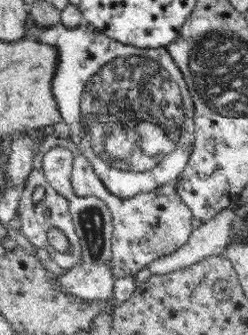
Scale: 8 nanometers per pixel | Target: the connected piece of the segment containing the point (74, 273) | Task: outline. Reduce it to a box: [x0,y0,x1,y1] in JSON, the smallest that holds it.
[55,196,114,301]

